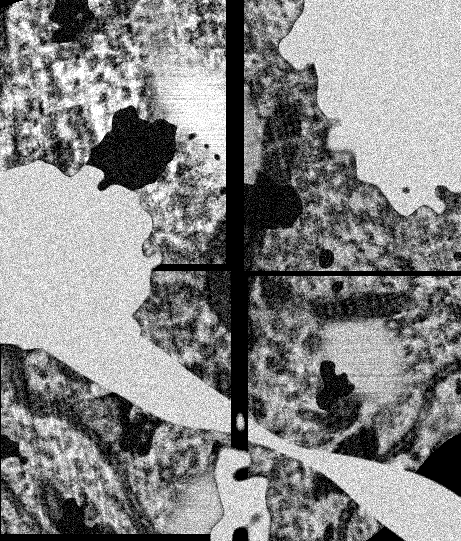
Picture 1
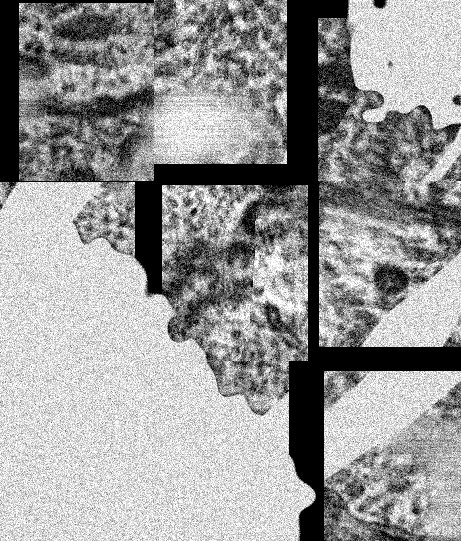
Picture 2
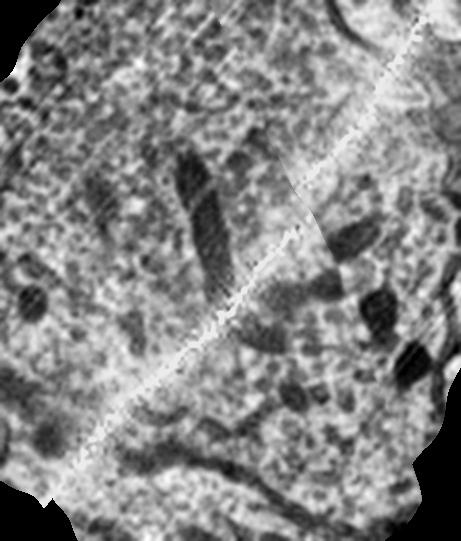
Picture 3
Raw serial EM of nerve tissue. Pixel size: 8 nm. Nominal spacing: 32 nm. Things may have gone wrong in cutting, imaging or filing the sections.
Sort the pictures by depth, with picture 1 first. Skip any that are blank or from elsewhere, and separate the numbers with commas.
1, 3, 2

